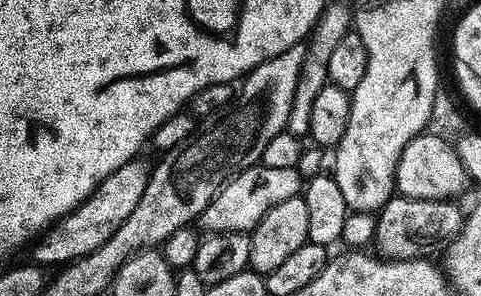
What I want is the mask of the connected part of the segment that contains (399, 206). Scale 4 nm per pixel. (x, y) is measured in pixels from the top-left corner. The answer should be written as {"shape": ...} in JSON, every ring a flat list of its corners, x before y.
{"shape":[[395,195,386,202,386,206,377,214,377,221,375,223,375,233,373,244,378,245,377,256,387,261,400,261,403,263,414,263,419,259,418,257,426,257,438,244,443,242,449,243,458,236,462,230,462,222,464,220,464,213,457,209,457,204,447,203,444,201,421,201,420,199,412,199,411,197,404,197]]}

